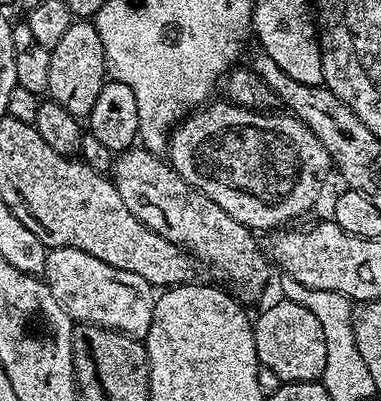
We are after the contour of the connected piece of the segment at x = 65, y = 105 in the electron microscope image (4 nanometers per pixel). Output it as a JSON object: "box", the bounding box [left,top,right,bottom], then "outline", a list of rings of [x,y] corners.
{"box":[47,18,106,118],"outline":[[[88,18],[73,19],[70,30],[59,40],[58,46],[50,49],[50,82],[47,95],[62,110],[70,110],[77,118],[87,118],[94,110],[102,86],[106,83],[102,38],[98,38],[95,23]]]}

